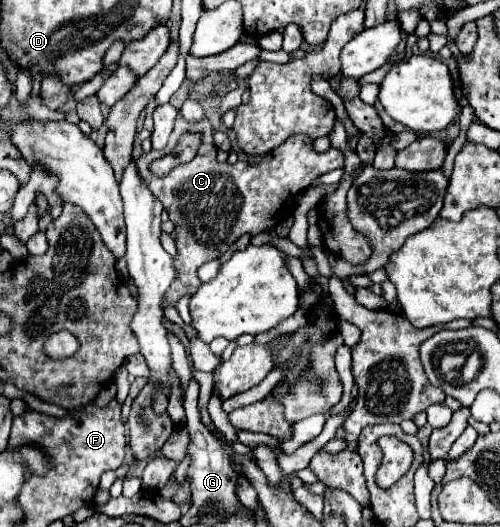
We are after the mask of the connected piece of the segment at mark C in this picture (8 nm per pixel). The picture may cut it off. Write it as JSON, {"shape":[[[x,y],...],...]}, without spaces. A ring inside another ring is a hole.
{"shape":[[[180,115],[176,119],[174,131],[168,139],[166,149],[144,153],[136,165],[142,175],[142,179],[148,183],[150,191],[164,203],[164,207],[170,213],[170,219],[176,225],[176,257],[174,257],[174,269],[176,279],[168,287],[162,299],[162,307],[176,305],[182,297],[192,297],[196,289],[200,287],[198,279],[198,267],[206,261],[218,259],[222,253],[228,251],[228,247],[244,233],[256,235],[270,227],[278,225],[292,215],[294,211],[294,199],[300,191],[310,187],[310,183],[332,169],[344,167],[344,153],[336,147],[330,147],[326,153],[316,153],[312,149],[312,139],[304,135],[292,135],[288,137],[278,149],[266,157],[268,161],[260,161],[256,165],[250,165],[246,161],[238,161],[234,165],[230,163],[218,163],[216,161],[216,145],[212,141],[214,129],[210,121],[204,117],[200,123],[186,123]],[[182,133],[200,133],[202,143],[198,147],[198,153],[192,161],[180,163],[174,167],[166,177],[156,177],[150,171],[152,161],[170,155]]]}

